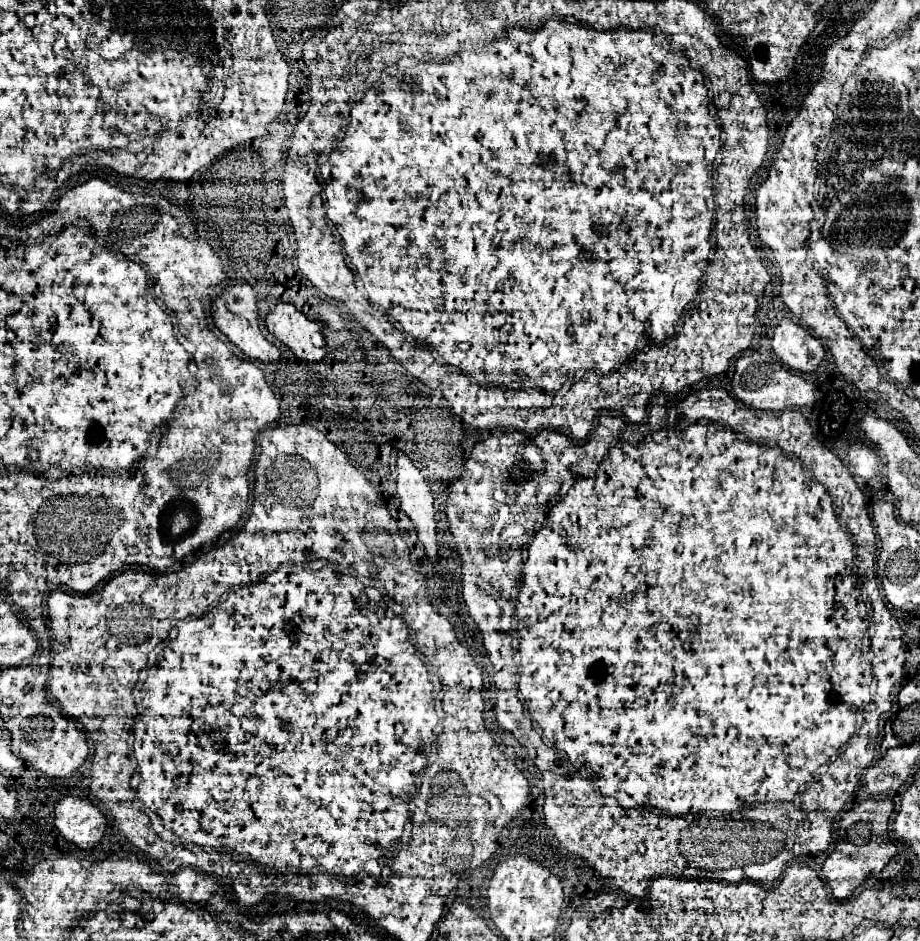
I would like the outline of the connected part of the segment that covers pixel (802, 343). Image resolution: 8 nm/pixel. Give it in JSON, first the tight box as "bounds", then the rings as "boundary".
{"bounds":[773,321,825,373],"boundary":[[[783,321],[777,325],[773,335],[773,349],[783,365],[803,373],[815,371],[825,357],[821,341],[793,321]]]}

